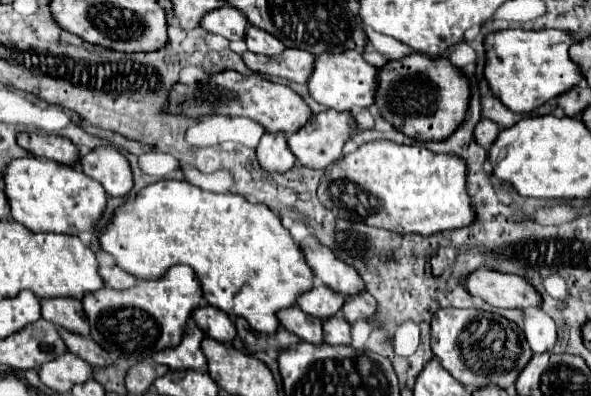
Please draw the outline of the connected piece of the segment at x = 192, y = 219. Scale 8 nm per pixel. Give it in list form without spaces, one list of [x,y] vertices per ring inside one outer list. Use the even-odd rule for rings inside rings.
[[[160,179],[142,189],[134,201],[118,207],[112,223],[100,235],[100,245],[116,259],[118,267],[140,279],[158,279],[174,265],[190,265],[204,287],[206,301],[230,317],[244,317],[258,333],[276,333],[282,327],[276,313],[294,307],[300,293],[314,287],[314,273],[300,245],[266,205],[252,205],[240,195],[204,191],[176,179]]]

